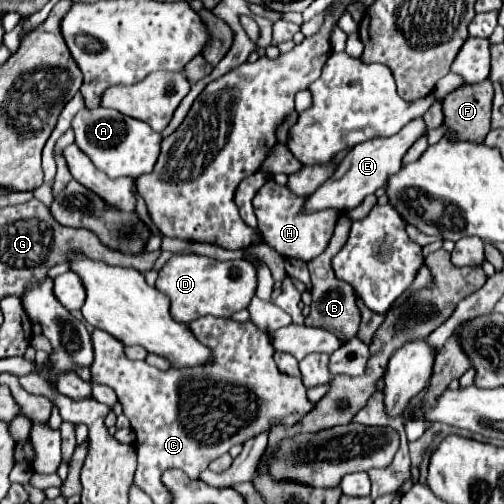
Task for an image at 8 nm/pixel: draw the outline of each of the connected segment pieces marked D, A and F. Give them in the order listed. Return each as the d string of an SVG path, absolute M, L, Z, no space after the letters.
M175 254L159 270L155 288L171 300L171 316L177 322L191 324L195 318L207 314L217 318L231 318L233 312L243 310L255 296L257 270L247 260L219 262L199 254Z
M83 108L75 114L73 118L73 130L77 136L77 146L91 158L91 162L103 170L107 176L111 178L119 178L119 176L129 176L129 178L139 178L141 174L149 174L157 162L159 156L159 144L161 144L161 134L155 132L147 122L123 116L117 110L111 108Z
M489 80L481 84L465 84L457 90L453 90L445 100L443 100L443 124L447 126L445 138L453 142L475 142L481 144L485 136L491 130L491 100L493 100L493 86Z

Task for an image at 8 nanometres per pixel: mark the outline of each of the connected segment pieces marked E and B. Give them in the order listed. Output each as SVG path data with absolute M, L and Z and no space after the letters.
M423 116L409 122L407 126L403 126L397 134L389 136L389 138L373 138L369 142L361 142L357 144L341 162L337 172L325 180L317 192L313 192L307 198L305 210L307 212L317 212L317 210L325 210L325 208L337 208L341 212L347 212L355 206L359 206L363 202L365 196L373 194L377 188L385 186L389 174L401 170L401 160L405 156L405 152L417 142L417 138L421 138L427 132L427 126L423 122Z
M341 216L339 222L337 222L337 228L335 228L335 234L329 242L329 246L325 251L317 256L315 260L309 262L309 272L311 272L311 284L313 284L313 290L311 290L311 296L313 296L313 302L311 302L311 312L309 316L305 318L305 326L315 326L315 328L323 328L331 334L335 334L343 344L349 342L355 334L357 334L357 328L359 328L359 308L355 304L355 290L347 284L347 282L341 282L339 278L335 278L333 274L333 268L331 267L332 258L345 246L347 242L347 236L349 236L349 230L351 230L351 220L349 216Z

